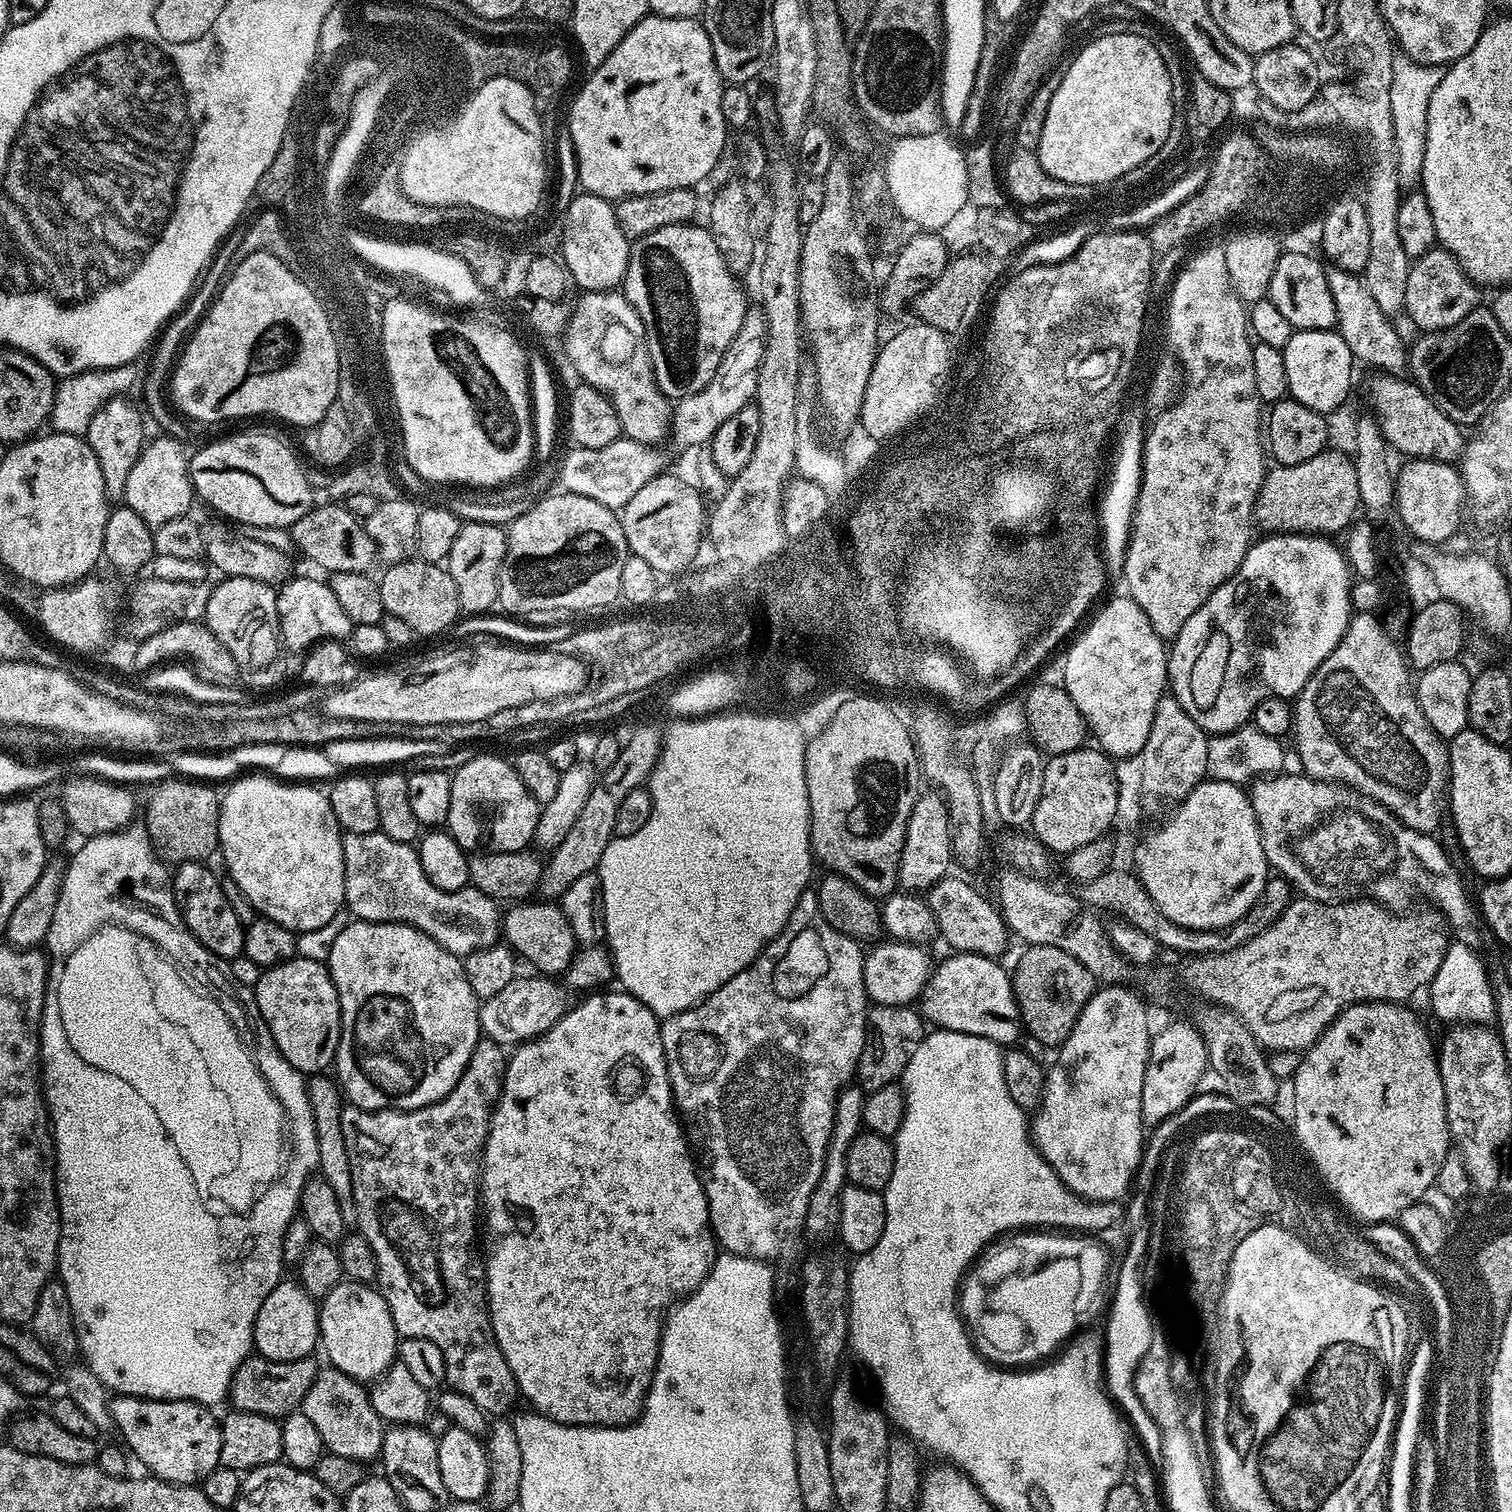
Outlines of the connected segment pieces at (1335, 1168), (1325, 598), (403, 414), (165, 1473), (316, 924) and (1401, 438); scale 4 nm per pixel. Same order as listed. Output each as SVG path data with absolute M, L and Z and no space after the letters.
M1403 1003L1399 1004L1352 1004L1344 1012L1336 1015L1336 1021L1324 1029L1302 1055L1301 1065L1296 1075L1290 1080L1292 1086L1292 1116L1296 1119L1296 1140L1299 1145L1307 1145L1306 1154L1313 1162L1319 1179L1326 1188L1333 1192L1358 1219L1363 1222L1392 1222L1399 1217L1406 1206L1421 1203L1423 1194L1436 1183L1436 1175L1442 1162L1450 1154L1450 1133L1448 1131L1448 1115L1446 1114L1446 1098L1442 1086L1440 1061L1434 1040L1428 1037L1428 1032L1416 1021L1414 1013Z
M1268 534L1263 537L1265 540L1257 539L1251 545L1242 558L1242 566L1229 580L1198 610L1194 610L1194 615L1182 626L1175 640L1171 641L1170 651L1168 652L1168 682L1170 685L1171 695L1175 696L1177 702L1198 722L1202 731L1209 734L1219 734L1222 732L1233 732L1235 728L1243 728L1251 721L1252 711L1268 696L1282 696L1285 698L1295 698L1300 695L1300 691L1306 686L1308 679L1322 666L1322 662L1338 646L1338 642L1344 636L1344 631L1348 629L1348 622L1354 615L1352 604L1352 587L1354 583L1354 573L1348 566L1348 557L1336 544L1331 544L1331 539L1325 538L1320 534Z
M392 300L383 305L383 318L382 318L382 338L384 339L384 362L385 364L392 364L392 381L394 381L394 388L398 390L400 395L400 406L395 410L395 415L398 417L398 428L402 433L402 444L404 440L404 456L408 459L407 467L416 471L425 482L433 480L436 484L448 484L447 486L460 485L460 486L475 486L479 489L493 488L497 486L507 485L512 482L516 475L527 466L531 460L534 460L534 417L532 414L532 401L530 399L530 360L526 355L524 357L524 348L511 336L508 332L503 332L500 328L487 328L484 324L471 324L468 320L455 320L452 316L443 316L440 312L431 312L428 308L423 308L420 304L411 304L408 300Z
M113 1395L109 1399L110 1414L116 1423L115 1431L120 1432L127 1451L137 1456L151 1475L157 1480L169 1480L172 1484L199 1485L210 1474L210 1470L221 1467L220 1451L222 1450L221 1421L211 1407L196 1404L192 1400L145 1400L143 1396Z
M248 774L244 777L246 777L245 780L240 778L229 783L228 793L225 791L220 801L220 842L218 852L219 855L224 855L224 864L228 867L225 868L227 875L231 876L234 882L238 882L238 886L242 886L242 894L246 894L246 898L250 898L250 902L263 919L278 922L278 926L286 926L290 931L297 934L318 930L319 927L330 922L335 915L340 914L346 904L344 898L344 842L342 829L340 823L334 818L334 810L330 810L327 795L316 789L319 787L308 782L281 782L279 779L269 778L264 774Z
M1380 374L1372 384L1372 406L1381 434L1404 458L1437 460L1455 465L1463 457L1465 429L1451 420L1420 388L1419 384L1399 375Z

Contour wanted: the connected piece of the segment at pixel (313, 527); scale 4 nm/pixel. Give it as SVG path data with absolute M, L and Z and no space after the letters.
M320 502L311 508L290 529L295 549L308 560L313 560L325 573L351 572L371 573L372 563L378 560L376 543L365 530L361 517L356 516L340 502Z

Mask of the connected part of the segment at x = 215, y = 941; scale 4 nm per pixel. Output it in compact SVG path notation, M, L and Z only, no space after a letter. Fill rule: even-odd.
M186 862L179 865L174 872L172 891L176 894L176 902L180 906L184 925L191 930L194 938L198 938L198 942L202 942L202 946L206 946L206 950L210 950L214 956L220 956L222 959L232 962L235 961L235 956L239 957L243 953L246 926L238 918L238 914L234 914L234 906L230 906L230 902L226 902L226 894L222 894L220 876L212 873L207 868L208 866L204 862Z

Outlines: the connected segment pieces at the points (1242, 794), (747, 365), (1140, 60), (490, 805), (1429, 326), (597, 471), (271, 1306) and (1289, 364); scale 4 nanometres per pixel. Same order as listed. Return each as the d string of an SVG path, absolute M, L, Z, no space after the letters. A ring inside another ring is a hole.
M1208 778L1179 801L1175 808L1176 813L1157 832L1150 833L1137 846L1135 875L1146 894L1150 894L1158 910L1162 910L1170 922L1178 922L1178 926L1194 930L1230 926L1230 922L1242 918L1246 910L1256 905L1258 894L1270 875L1264 839L1260 836L1249 793L1241 785Z
M750 310L744 316L742 326L734 338L734 342L726 350L718 370L714 370L714 378L698 394L682 398L675 405L672 416L674 436L684 444L704 444L711 441L712 436L728 418L737 414L750 404L756 394L756 367L764 353L764 313Z
M1122 33L1122 34L1110 34L1108 37L1095 37L1090 39L1088 45L1077 54L1076 57L1072 60L1072 65L1064 72L1064 77L1061 80L1058 80L1056 84L1056 89L1054 90L1054 98L1050 98L1050 110L1046 110L1046 126L1042 126L1042 138L1040 139L1040 144L1035 148L1035 153L1040 157L1040 165L1042 169L1046 170L1046 174L1052 176L1053 181L1059 182L1061 180L1061 185L1064 186L1083 186L1085 184L1108 184L1114 179L1120 179L1128 171L1135 170L1140 164L1146 164L1147 160L1155 155L1157 151L1163 146L1163 143L1166 142L1167 136L1170 134L1171 130L1171 118L1173 115L1173 102L1171 98L1171 76L1167 72L1166 62L1163 61L1162 54L1159 53L1157 48L1157 41L1155 39L1148 39L1146 37L1140 37L1138 34Z
M476 756L451 773L447 831L466 850L523 852L533 843L541 805L522 786L515 767L496 756Z
M1434 246L1431 250L1411 261L1409 277L1406 279L1406 294L1403 311L1414 318L1421 333L1437 332L1454 326L1466 318L1481 303L1480 292L1476 281L1464 272L1452 252Z
M621 438L610 442L610 446L601 448L577 448L569 447L564 461L558 465L558 484L564 488L565 493L590 498L602 506L613 510L623 510L650 482L650 478L661 475L660 460L655 456L653 449L646 444L639 444L636 440Z
M281 1279L280 1283L266 1294L266 1302L258 1310L258 1318L254 1322L252 1331L252 1342L255 1351L274 1362L294 1362L304 1356L312 1356L317 1351L318 1341L320 1338L320 1313L318 1311L317 1301L313 1300L312 1295L304 1289L295 1279Z
M1309 328L1293 331L1290 342L1282 350L1286 358L1286 378L1291 399L1298 401L1302 406L1321 414L1330 413L1345 403L1348 391L1352 388L1352 366L1354 359L1350 347L1336 330Z

